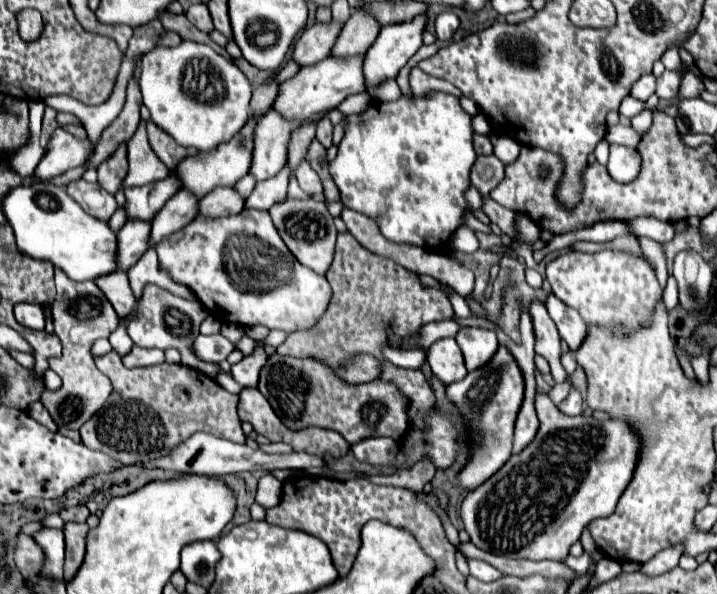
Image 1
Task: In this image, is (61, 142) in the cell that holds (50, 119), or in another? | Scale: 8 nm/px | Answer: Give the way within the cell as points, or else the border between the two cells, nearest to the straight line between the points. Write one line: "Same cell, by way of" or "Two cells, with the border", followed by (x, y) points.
Two cells, with the border (44, 149), (49, 145), (49, 140), (51, 140), (51, 138), (53, 137), (53, 132), (58, 127), (60, 127)

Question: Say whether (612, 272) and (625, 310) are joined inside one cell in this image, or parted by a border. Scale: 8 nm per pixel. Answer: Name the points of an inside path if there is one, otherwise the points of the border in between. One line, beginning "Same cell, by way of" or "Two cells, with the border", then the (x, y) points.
Same cell, by way of (617, 306)

